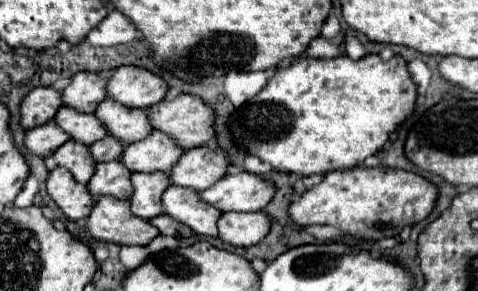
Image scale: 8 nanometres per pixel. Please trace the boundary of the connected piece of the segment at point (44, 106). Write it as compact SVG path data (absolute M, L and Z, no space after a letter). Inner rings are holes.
M35 88L21 104L21 124L31 130L49 122L63 106L61 92L55 88Z

